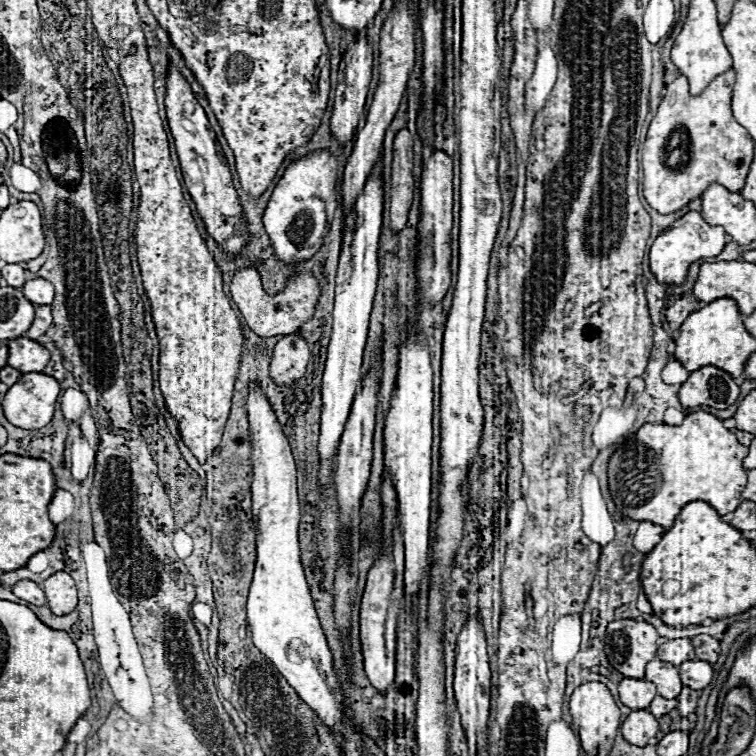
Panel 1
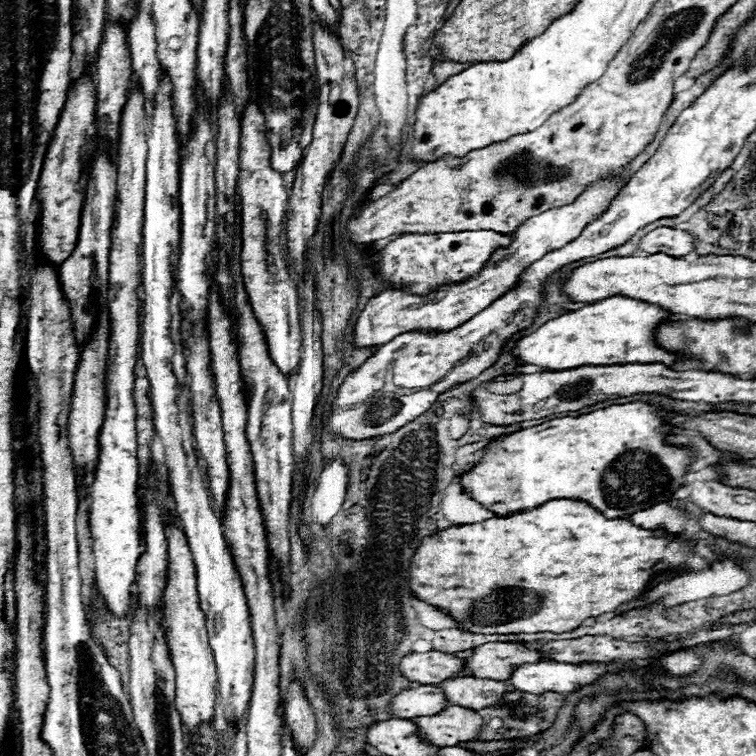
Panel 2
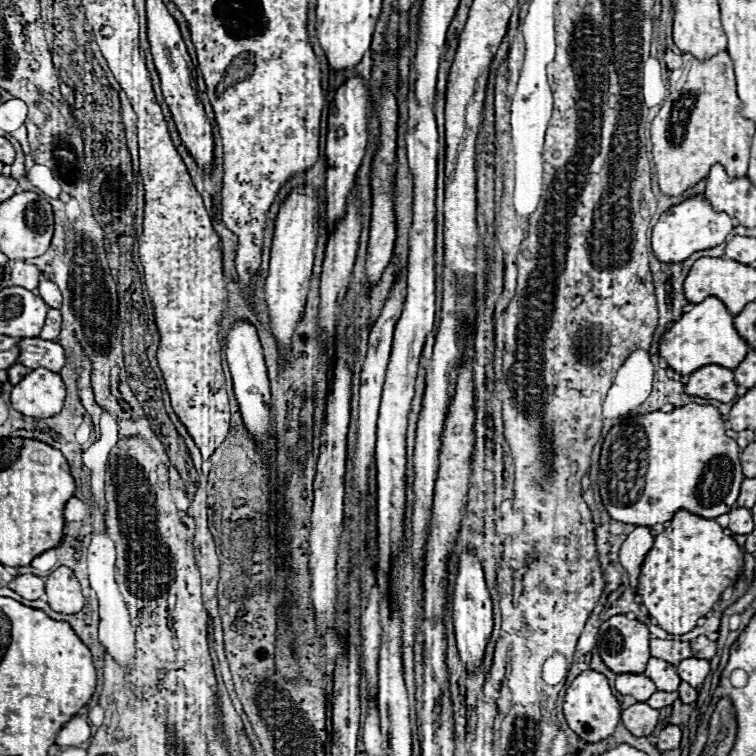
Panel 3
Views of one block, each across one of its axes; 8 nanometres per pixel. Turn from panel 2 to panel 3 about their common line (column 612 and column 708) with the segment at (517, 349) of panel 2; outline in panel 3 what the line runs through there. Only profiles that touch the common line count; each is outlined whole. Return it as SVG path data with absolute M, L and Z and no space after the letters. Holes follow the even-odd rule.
M708 296L706 300L696 304L690 312L682 314L682 318L676 320L670 330L664 332L660 340L660 350L658 350L660 358L666 360L668 368L684 376L708 364L716 364L716 366L724 366L732 370L736 368L736 364L740 364L740 360L744 360L748 352L750 352L750 346L734 330L730 312L714 296Z

